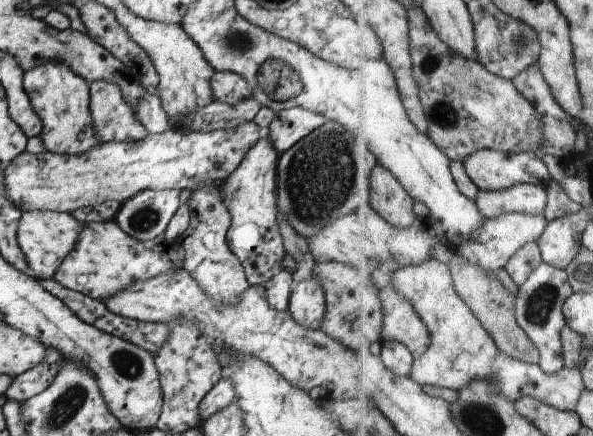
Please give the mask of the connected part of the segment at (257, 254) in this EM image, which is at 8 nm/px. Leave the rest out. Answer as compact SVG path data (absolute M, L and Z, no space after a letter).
M262 136L245 154L223 187L224 202L232 215L232 224L226 233L228 246L241 262L250 286L263 285L283 270L282 259L286 249L278 228L276 200L278 156L272 141Z

